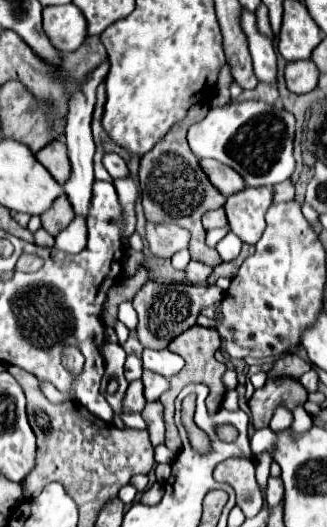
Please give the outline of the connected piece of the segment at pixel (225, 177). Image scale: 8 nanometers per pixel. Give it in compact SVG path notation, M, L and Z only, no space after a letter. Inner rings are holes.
M202 158L200 166L206 172L206 176L210 176L210 182L214 184L214 188L220 190L222 196L230 196L244 188L242 176L238 176L238 172L234 172L230 166L208 158Z

